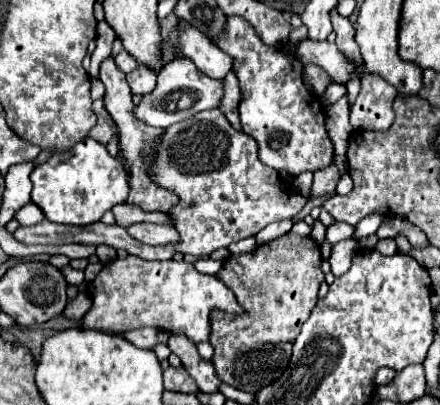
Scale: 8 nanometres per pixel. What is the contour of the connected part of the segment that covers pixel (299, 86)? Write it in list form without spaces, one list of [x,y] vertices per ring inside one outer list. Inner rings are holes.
[[[227,18],[227,32],[217,46],[235,58],[233,70],[241,82],[241,126],[259,144],[259,160],[279,172],[297,176],[305,170],[321,170],[333,162],[333,144],[325,130],[325,112],[317,96],[303,84],[303,66],[295,56],[283,56],[261,42],[253,26],[239,18]]]

